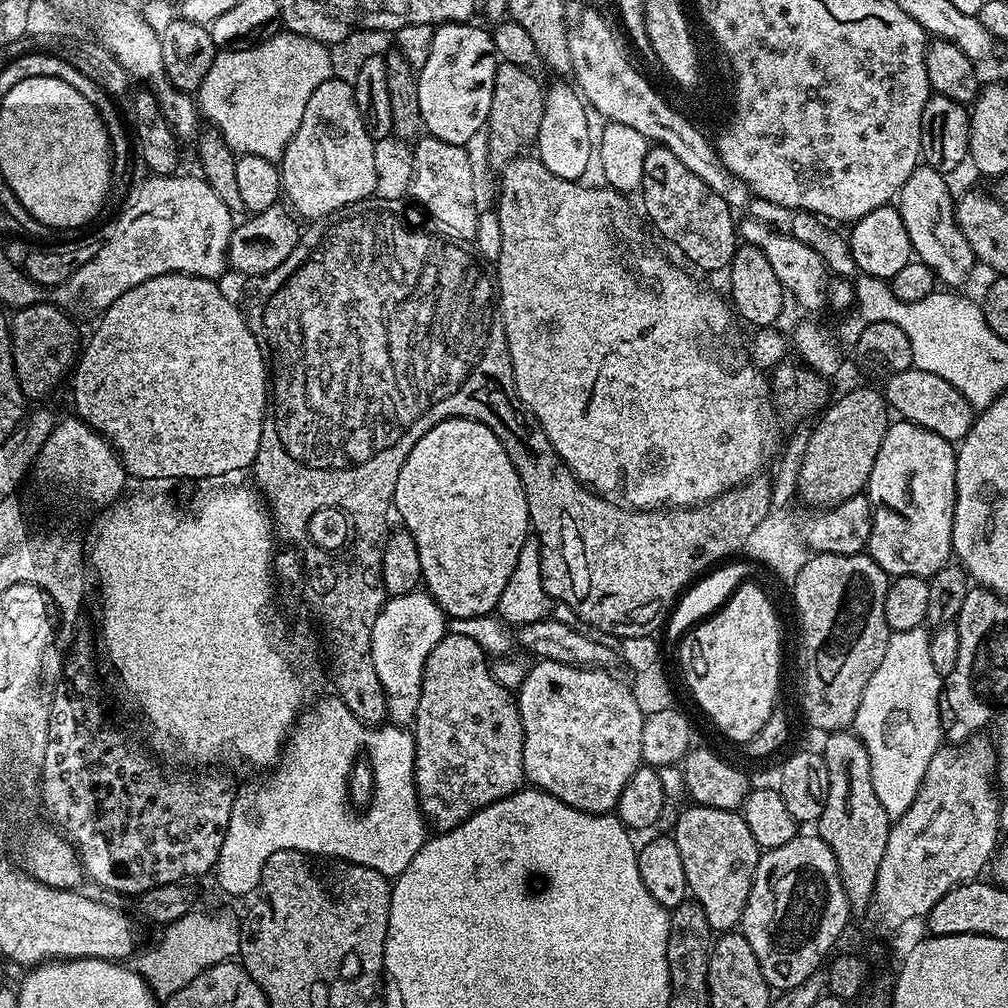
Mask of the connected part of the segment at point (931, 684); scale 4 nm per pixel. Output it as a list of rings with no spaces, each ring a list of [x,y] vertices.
[[[927,627],[889,635],[886,654],[882,654],[878,670],[870,674],[870,682],[866,682],[866,690],[862,690],[854,731],[866,746],[866,754],[870,754],[874,794],[878,794],[878,802],[882,802],[882,810],[886,810],[889,821],[895,822],[902,814],[906,814],[906,810],[910,810],[922,780],[926,778],[930,758],[934,758],[942,746],[942,677],[938,670],[934,670],[934,662],[930,659],[930,632]]]

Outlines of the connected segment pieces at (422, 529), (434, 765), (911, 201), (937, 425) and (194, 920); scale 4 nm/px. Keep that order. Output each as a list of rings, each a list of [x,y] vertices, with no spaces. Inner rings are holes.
[[[453,418],[438,422],[410,450],[406,462],[402,462],[402,470],[398,470],[398,486],[394,486],[394,498],[392,499],[395,515],[400,515],[403,531],[409,532],[414,538],[414,546],[418,546],[418,562],[420,563],[420,575],[423,587],[429,596],[434,598],[436,605],[444,611],[448,618],[478,618],[487,616],[497,611],[497,604],[502,598],[502,592],[506,589],[506,584],[510,582],[511,575],[514,574],[518,564],[519,554],[522,552],[523,544],[530,539],[530,521],[528,519],[528,503],[526,494],[522,490],[522,482],[506,454],[502,450],[502,442],[488,429],[485,424],[478,423],[477,420],[466,420],[463,418]]]
[[[448,632],[430,650],[422,678],[422,694],[418,698],[418,714],[414,725],[416,737],[416,789],[425,821],[437,833],[449,832],[478,810],[525,787],[524,731],[517,697],[492,676],[489,657],[474,638]]]
[[[917,166],[900,188],[898,193],[898,207],[902,222],[906,222],[906,234],[910,234],[910,242],[912,243],[912,251],[915,259],[931,270],[939,283],[940,280],[944,283],[941,285],[956,290],[961,287],[959,284],[971,274],[972,267],[977,267],[978,261],[972,253],[970,242],[966,242],[966,238],[958,226],[954,195],[952,196],[952,192],[948,189],[948,184],[944,180],[947,180],[945,173],[927,166]]]
[[[907,368],[905,372],[893,372],[882,385],[884,399],[899,417],[920,425],[950,442],[959,442],[972,429],[976,417],[975,409],[968,399],[950,382],[938,378],[938,374],[926,374],[926,370]]]
[[[191,910],[182,918],[165,927],[158,944],[134,952],[130,967],[148,983],[148,987],[162,1000],[182,990],[183,986],[209,969],[227,963],[239,955],[240,935],[237,925],[226,917],[204,918],[198,910]]]

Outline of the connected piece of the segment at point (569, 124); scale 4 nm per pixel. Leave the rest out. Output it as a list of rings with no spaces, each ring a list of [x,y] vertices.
[[[571,83],[547,85],[544,93],[544,113],[538,130],[535,147],[540,147],[538,158],[558,178],[583,181],[588,163],[594,160],[594,140],[588,137],[589,109],[579,91]]]

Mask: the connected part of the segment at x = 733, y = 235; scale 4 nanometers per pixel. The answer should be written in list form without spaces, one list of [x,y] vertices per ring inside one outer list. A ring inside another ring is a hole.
[[[659,146],[649,147],[646,166],[642,166],[642,186],[639,195],[644,196],[643,215],[652,219],[652,224],[689,260],[704,272],[723,273],[732,263],[738,247],[738,224],[732,216],[734,209],[694,170],[682,166],[676,155]]]

